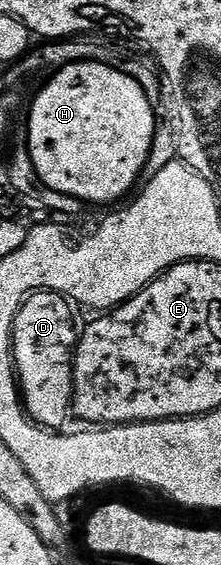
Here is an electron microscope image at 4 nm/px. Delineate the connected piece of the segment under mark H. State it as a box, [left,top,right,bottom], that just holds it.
[27,61,157,205]

